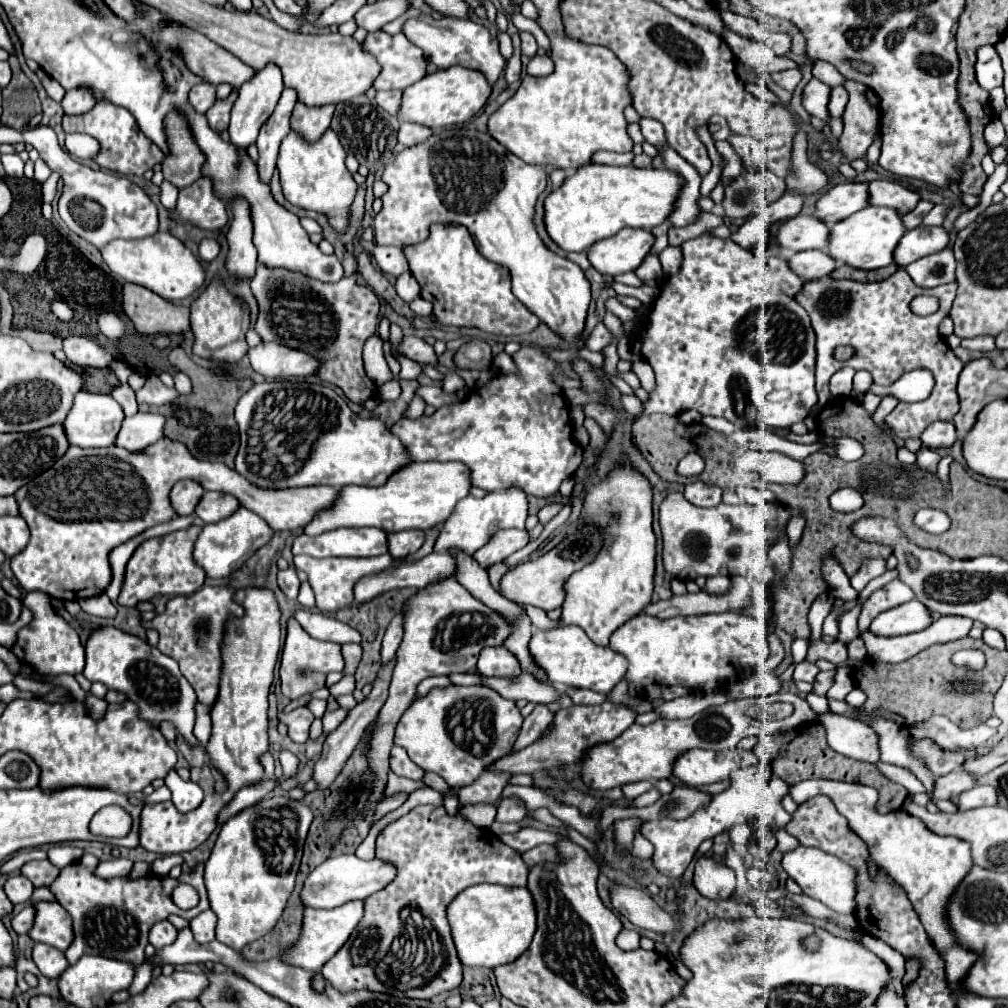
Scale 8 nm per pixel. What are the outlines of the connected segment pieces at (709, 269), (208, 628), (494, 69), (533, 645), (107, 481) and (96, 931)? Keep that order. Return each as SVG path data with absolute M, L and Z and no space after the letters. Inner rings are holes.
M708 230L708 232L700 234L698 238L686 240L682 244L682 252L684 252L684 264L676 276L664 280L662 290L660 290L660 294L658 294L656 302L652 304L652 310L648 314L648 326L642 332L642 338L644 338L642 354L656 374L656 390L650 394L650 404L644 404L644 414L662 412L662 414L676 416L684 410L698 410L700 414L724 416L728 422L742 426L742 428L752 426L752 424L764 424L766 428L772 428L772 430L788 430L792 424L802 422L810 414L812 406L816 406L816 402L818 402L818 396L814 390L816 334L812 330L812 324L810 324L806 310L794 298L786 296L780 290L780 286L776 286L776 282L772 282L772 274L766 266L766 260L756 258L750 250L744 250L742 246L738 246L732 240L718 238Z
M202 586L190 596L174 596L168 600L164 614L146 622L146 628L154 628L160 634L158 650L178 660L182 676L192 684L198 702L212 708L218 696L220 670L222 670L222 640L224 624L232 616L244 614L244 608L234 602L234 590L230 586Z
M418 16L410 18L404 24L404 34L410 42L424 50L424 56L434 62L438 68L450 66L466 66L482 72L488 84L494 84L502 70L506 68L506 58L500 54L498 38L490 34L490 30L474 20L456 20L456 18L432 18L432 16Z
M560 624L552 630L536 630L530 640L530 652L554 684L590 688L594 692L610 692L628 670L622 654L616 654L610 646L596 646L578 626Z
M162 438L160 442L154 442L142 452L128 452L118 446L108 446L108 448L70 446L64 458L60 458L56 466L52 466L52 470L46 470L44 474L40 474L38 478L28 482L14 494L20 516L26 518L26 524L30 528L28 546L10 560L16 580L26 592L40 590L60 600L80 600L80 598L104 594L112 580L110 552L116 546L124 544L128 538L144 532L150 526L166 522L174 516L170 508L168 492L178 480L194 480L206 490L232 494L240 502L240 506L248 506L248 510L264 518L268 526L272 526L274 534L290 532L292 535L296 528L304 528L312 520L312 516L318 510L330 506L338 494L338 488L332 488L332 486L306 486L306 488L286 488L286 490L260 488L224 464L196 460L182 442L176 442L170 438Z
M84 854L78 862L62 868L60 876L50 886L56 900L68 910L68 914L74 920L74 942L66 950L66 960L70 964L78 962L82 954L96 954L104 958L132 962L132 966L140 966L146 960L144 948L148 944L148 930L152 928L152 924L164 920L170 914L178 914L186 920L192 920L200 912L210 908L202 880L202 864L194 872L182 874L182 884L194 886L200 896L198 906L190 910L178 908L172 900L172 890L180 884L180 880L176 878L168 876L158 878L150 874L140 880L128 880L128 878L104 880L92 874L94 864L98 864L98 858L94 858L92 854Z

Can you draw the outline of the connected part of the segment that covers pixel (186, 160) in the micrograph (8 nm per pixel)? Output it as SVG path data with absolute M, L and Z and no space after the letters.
M170 110L164 118L164 134L168 144L168 154L162 160L164 180L176 188L190 186L202 176L206 158L194 140L186 114Z

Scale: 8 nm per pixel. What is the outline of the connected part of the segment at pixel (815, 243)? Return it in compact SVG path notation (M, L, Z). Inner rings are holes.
M794 216L786 220L776 232L776 244L794 252L826 248L828 228L824 222L812 216Z

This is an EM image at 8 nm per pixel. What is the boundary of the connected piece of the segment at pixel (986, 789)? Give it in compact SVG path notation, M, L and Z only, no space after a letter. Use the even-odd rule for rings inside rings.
M974 786L958 796L958 810L972 810L994 804L996 804L996 790L992 786Z

